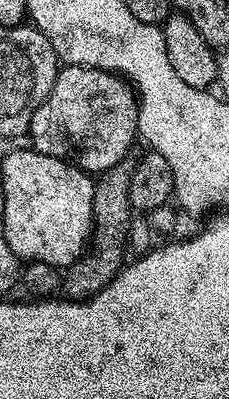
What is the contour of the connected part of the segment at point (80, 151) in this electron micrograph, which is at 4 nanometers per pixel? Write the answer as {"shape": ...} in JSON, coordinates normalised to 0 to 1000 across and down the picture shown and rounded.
{"shape":[[[279,163],[262,173],[258,185],[231,201],[231,221],[214,221],[214,241],[197,241],[197,251],[144,281],[135,311],[127,318],[131,373],[179,381],[197,391],[231,391],[266,396],[279,406],[301,406],[319,416],[345,419],[349,426],[376,426],[402,441],[445,441],[467,429],[489,426],[498,416],[524,414],[541,404],[537,396],[555,386],[555,373],[572,366],[572,353],[598,346],[598,238],[568,213],[524,188],[493,185],[476,175],[428,175],[424,170],[389,170],[384,165],[301,165]]]}

